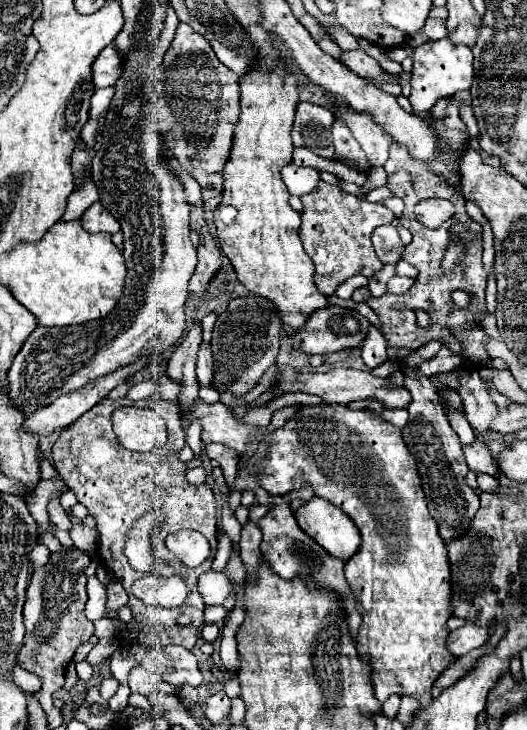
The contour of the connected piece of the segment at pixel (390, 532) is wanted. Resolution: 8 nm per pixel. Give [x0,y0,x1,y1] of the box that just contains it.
[182,398,456,708]

